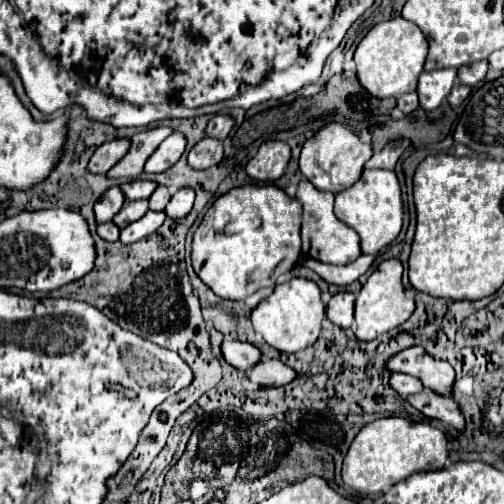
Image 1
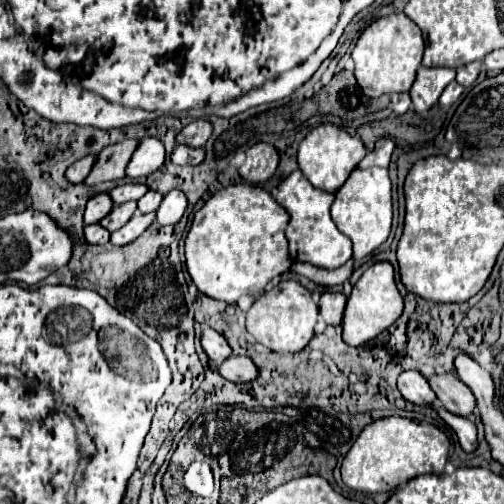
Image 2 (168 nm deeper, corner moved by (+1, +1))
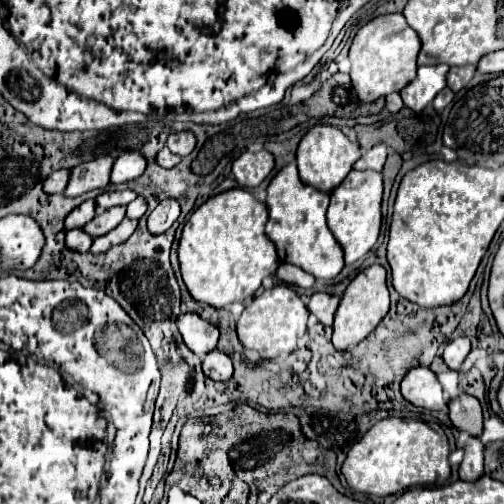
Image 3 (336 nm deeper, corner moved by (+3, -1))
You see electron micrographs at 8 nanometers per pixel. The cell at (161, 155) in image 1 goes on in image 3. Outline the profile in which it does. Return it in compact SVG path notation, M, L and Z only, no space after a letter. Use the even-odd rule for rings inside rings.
M124 152L114 160L114 168L110 172L112 184L124 184L138 178L146 170L146 160L138 152Z

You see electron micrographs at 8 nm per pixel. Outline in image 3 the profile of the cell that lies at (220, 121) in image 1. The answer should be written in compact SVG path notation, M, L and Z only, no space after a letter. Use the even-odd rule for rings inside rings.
M172 132L166 140L166 146L170 148L172 154L178 154L178 156L188 156L194 146L196 146L196 138L192 132Z

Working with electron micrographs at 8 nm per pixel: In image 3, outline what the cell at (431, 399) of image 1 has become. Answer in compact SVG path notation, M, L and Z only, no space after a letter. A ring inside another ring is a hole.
M470 438L464 460L460 464L460 478L474 482L484 474L484 444L478 438Z

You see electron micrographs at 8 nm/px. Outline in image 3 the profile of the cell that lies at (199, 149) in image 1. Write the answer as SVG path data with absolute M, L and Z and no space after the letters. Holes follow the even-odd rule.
M166 146L156 154L156 162L158 162L158 166L162 166L162 168L172 168L172 166L176 166L180 160L182 160L182 158L180 158L180 156L174 156Z

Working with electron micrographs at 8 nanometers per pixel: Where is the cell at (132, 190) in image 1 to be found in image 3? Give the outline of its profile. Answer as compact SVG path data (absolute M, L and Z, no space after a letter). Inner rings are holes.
M110 190L96 196L96 212L104 212L112 206L128 206L138 194L134 190Z

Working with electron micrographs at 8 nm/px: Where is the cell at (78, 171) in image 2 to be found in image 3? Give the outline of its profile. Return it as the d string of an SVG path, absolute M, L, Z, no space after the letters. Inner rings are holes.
M58 170L54 174L50 174L46 180L44 180L44 192L46 194L62 194L62 190L66 188L66 182L68 182L68 170Z

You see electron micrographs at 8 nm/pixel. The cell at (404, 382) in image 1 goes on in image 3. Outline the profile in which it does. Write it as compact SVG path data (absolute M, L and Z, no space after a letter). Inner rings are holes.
M412 368L402 380L402 396L418 408L446 410L448 400L444 398L442 386L430 368Z

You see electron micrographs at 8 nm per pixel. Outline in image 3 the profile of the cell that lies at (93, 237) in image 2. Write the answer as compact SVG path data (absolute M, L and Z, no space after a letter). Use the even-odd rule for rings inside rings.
M84 230L66 232L66 248L74 248L76 252L88 252L90 244L92 244L92 236L88 236Z

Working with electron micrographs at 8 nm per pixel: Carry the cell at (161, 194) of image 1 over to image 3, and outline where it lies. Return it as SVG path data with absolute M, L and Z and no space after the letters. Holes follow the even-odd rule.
M138 196L136 200L132 200L126 208L126 218L132 218L132 220L140 220L142 214L146 212L146 200L142 196Z

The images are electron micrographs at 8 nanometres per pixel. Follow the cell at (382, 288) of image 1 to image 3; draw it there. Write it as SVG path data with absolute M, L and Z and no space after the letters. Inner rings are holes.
M374 264L360 272L346 288L340 306L336 310L334 318L334 332L332 332L332 344L336 350L346 350L348 346L354 346L362 342L378 324L380 320L388 314L390 308L390 296L388 296L388 286L386 286L386 270L380 264Z

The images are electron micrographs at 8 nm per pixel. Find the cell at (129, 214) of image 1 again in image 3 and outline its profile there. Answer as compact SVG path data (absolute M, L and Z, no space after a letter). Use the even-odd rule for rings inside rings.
M116 206L116 208L110 208L98 216L94 216L86 226L84 226L84 232L90 234L90 236L102 236L102 234L108 234L112 228L116 228L122 220L124 220L124 212L126 208L122 206Z

